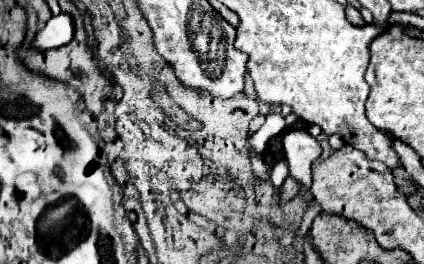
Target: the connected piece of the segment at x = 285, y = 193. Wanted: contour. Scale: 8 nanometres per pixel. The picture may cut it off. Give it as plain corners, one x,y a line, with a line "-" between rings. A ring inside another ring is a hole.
288,176
280,188
280,202
288,202
290,198
294,198
294,194
300,190
300,182
294,180
292,176

